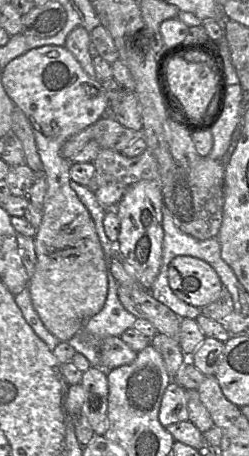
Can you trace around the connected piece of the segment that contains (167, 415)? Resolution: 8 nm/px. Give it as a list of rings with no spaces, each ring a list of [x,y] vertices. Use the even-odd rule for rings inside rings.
[[[171,381],[164,391],[158,418],[164,427],[189,419],[186,389],[175,381]]]

